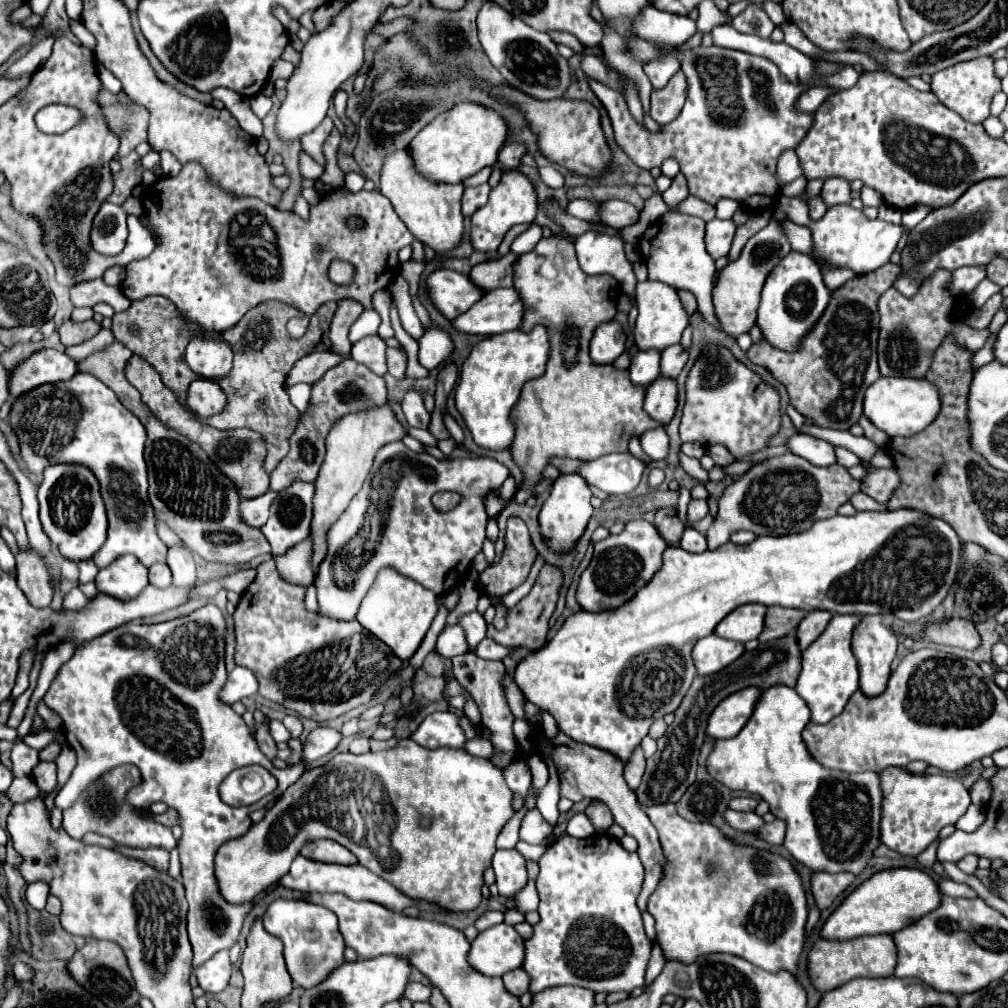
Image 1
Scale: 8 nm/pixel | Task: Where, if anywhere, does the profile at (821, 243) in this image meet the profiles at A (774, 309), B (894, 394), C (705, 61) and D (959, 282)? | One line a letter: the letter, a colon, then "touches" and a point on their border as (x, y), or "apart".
A: touches (815, 260)
B: apart
C: touches (776, 199)
D: apart

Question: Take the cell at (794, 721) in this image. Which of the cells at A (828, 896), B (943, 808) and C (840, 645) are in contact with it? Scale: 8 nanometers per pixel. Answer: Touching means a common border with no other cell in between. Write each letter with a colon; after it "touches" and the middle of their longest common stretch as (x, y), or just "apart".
A: touches (835, 872)
B: touches (879, 808)
C: touches (804, 702)

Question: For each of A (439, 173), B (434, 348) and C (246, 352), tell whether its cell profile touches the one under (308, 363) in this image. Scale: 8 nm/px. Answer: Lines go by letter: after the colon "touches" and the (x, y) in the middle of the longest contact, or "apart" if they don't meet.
A: apart
B: apart
C: touches (294, 363)

